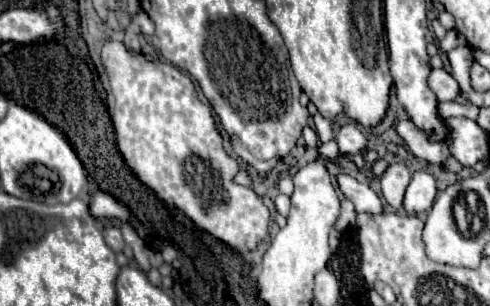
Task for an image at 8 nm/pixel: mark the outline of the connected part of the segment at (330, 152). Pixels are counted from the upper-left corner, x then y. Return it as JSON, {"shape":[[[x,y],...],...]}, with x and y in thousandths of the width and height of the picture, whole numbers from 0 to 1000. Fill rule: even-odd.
{"shape":[[[676,458],[673,464],[659,467],[649,484],[649,500],[657,507],[661,516],[682,529],[686,529],[694,513],[704,513],[702,507],[694,503],[690,474],[684,458]]]}

